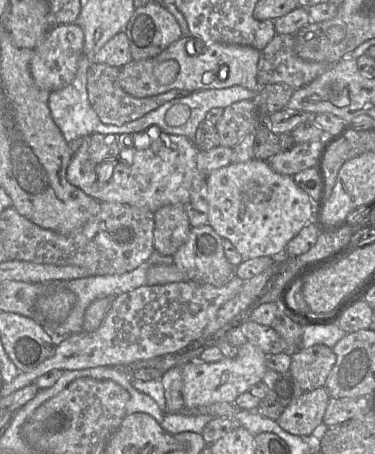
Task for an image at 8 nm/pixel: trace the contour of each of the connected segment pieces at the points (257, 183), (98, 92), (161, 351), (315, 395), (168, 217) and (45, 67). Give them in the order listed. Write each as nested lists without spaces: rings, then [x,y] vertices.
[[[256,158],[247,162],[232,162],[212,171],[206,177],[204,198],[209,208],[208,224],[223,239],[229,240],[244,260],[283,255],[288,242],[315,217],[315,202],[295,184],[292,176],[278,174],[268,161]]]
[[[91,63],[87,72],[87,93],[89,102],[101,122],[106,125],[121,126],[143,117],[170,100],[185,97],[192,93],[187,90],[172,89],[155,96],[136,98],[123,91],[120,87],[118,82],[119,72],[120,68],[102,63]]]
[[[234,275],[222,287],[182,281],[154,286],[145,285],[121,294],[115,297],[110,311],[97,330],[93,332],[82,330],[59,339],[54,354],[31,371],[20,372],[12,381],[6,382],[1,397],[33,384],[38,377],[54,369],[66,371],[99,366],[125,367],[136,361],[179,352],[201,338],[220,307],[240,291],[243,282]]]
[[[324,387],[306,391],[286,406],[276,420],[282,429],[299,436],[318,433],[331,396]]]
[[[172,204],[155,212],[154,248],[164,256],[174,256],[187,241],[191,225],[185,205]]]
[[[78,23],[55,25],[36,48],[30,72],[38,86],[50,92],[64,88],[76,76],[80,58],[84,55],[84,32]]]

